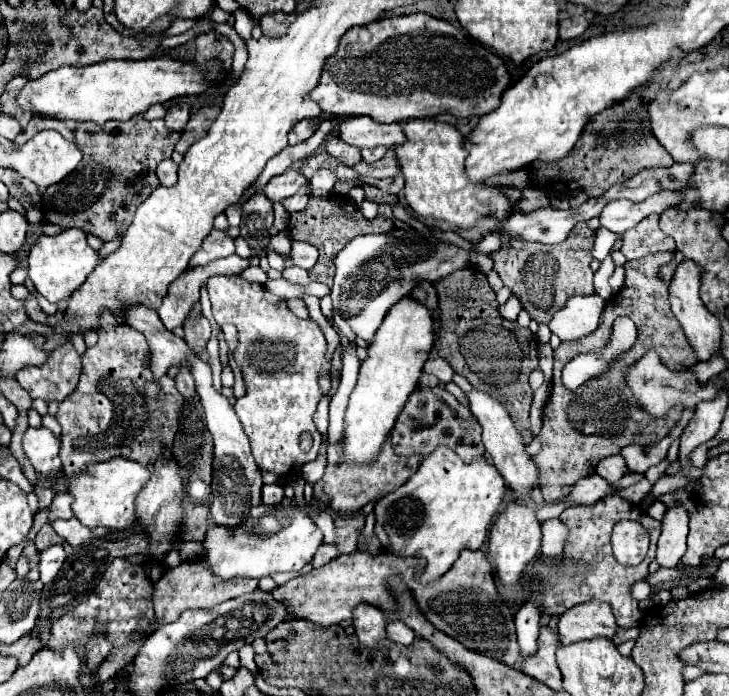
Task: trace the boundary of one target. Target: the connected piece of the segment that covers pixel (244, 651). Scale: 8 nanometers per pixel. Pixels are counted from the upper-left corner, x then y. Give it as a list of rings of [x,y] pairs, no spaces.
[[[245,644],[241,650],[239,650],[239,656],[241,656],[241,666],[249,668],[255,676],[257,676],[257,666],[255,666],[255,652],[253,652],[253,646],[251,644]]]

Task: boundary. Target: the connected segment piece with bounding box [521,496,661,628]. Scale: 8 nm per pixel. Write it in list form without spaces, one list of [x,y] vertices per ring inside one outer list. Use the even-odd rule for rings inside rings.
[[[605,496],[591,506],[569,506],[561,512],[559,520],[569,528],[569,536],[565,542],[563,558],[559,560],[543,560],[537,558],[527,570],[525,580],[521,580],[525,588],[525,602],[529,600],[529,588],[535,582],[541,582],[545,590],[541,592],[541,614],[563,614],[569,608],[587,602],[601,600],[611,604],[613,614],[617,618],[617,626],[633,628],[641,624],[643,614],[637,608],[637,600],[631,598],[631,584],[637,580],[645,580],[649,576],[649,564],[655,559],[661,522],[653,520],[641,506],[631,504],[619,496]],[[619,520],[635,520],[650,531],[650,545],[645,560],[639,566],[621,566],[613,558],[611,552],[611,530]]]

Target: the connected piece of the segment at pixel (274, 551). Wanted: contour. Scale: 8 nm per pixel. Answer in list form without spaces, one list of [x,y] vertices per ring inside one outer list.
[[[261,504],[251,510],[251,516],[239,528],[211,528],[207,532],[203,548],[205,562],[213,568],[213,572],[229,580],[235,576],[263,578],[275,572],[299,572],[305,564],[313,560],[321,542],[321,530],[297,504]]]

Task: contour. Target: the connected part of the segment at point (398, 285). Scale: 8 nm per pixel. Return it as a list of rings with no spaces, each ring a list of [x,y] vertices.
[[[395,228],[389,234],[355,236],[335,258],[335,280],[331,300],[337,314],[353,328],[359,338],[373,340],[387,310],[405,298],[419,282],[437,282],[469,262],[469,252],[423,234],[415,228]]]

